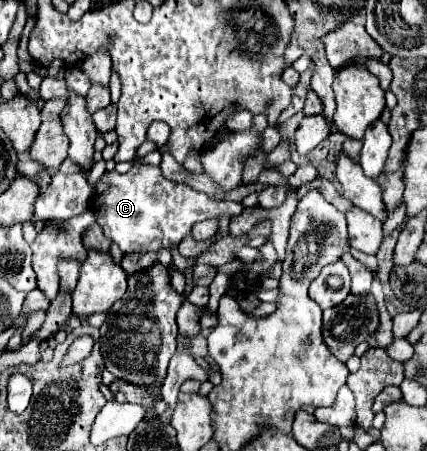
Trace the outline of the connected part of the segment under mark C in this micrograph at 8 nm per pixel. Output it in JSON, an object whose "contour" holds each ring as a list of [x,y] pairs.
{"contour":[[[136,165],[128,173],[106,171],[94,187],[92,207],[96,213],[96,223],[102,227],[104,235],[122,249],[122,253],[172,247],[190,233],[194,223],[218,217],[222,213],[236,217],[244,211],[240,203],[214,201],[206,193],[194,191],[186,183],[168,181],[162,177],[160,169],[152,165]]]}

